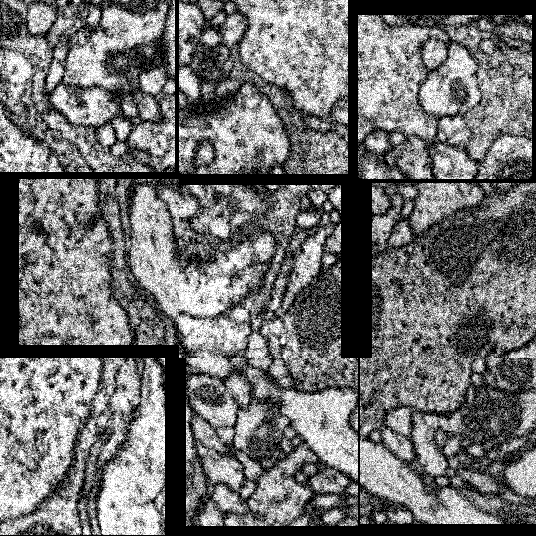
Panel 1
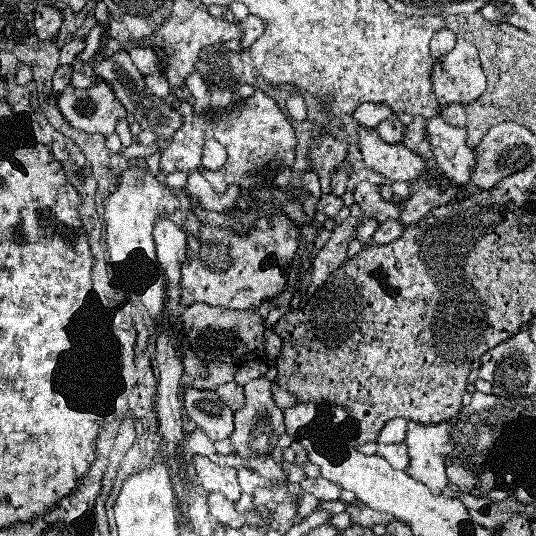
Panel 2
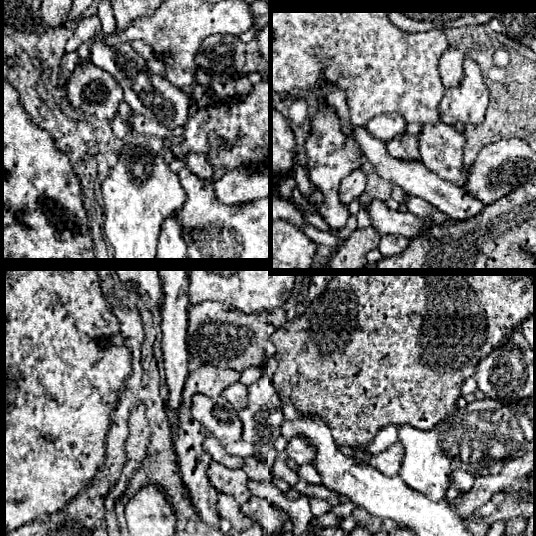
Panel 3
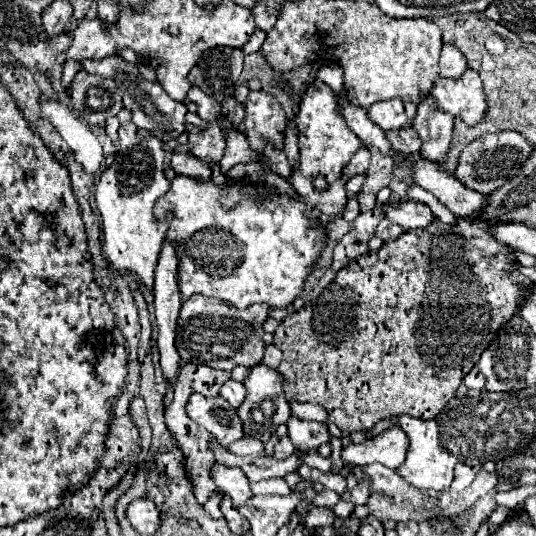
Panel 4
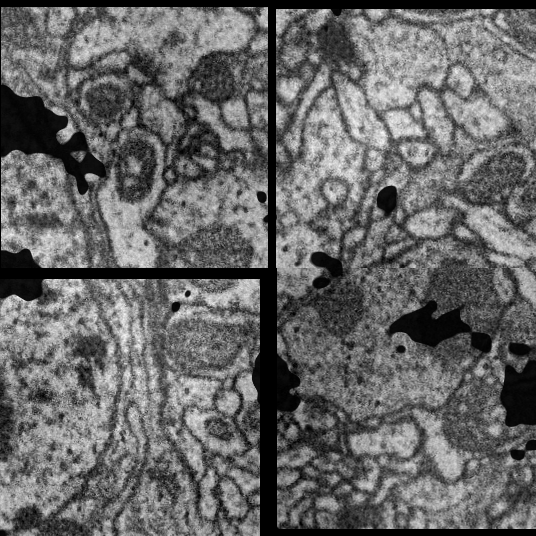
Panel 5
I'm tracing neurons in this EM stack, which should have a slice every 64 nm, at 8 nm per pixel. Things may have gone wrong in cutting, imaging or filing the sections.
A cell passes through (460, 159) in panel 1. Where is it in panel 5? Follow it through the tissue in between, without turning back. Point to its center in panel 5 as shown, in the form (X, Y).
(441, 129)

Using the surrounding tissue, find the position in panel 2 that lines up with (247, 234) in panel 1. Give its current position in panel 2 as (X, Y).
(264, 228)

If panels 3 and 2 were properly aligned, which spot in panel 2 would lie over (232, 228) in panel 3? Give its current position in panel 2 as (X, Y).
(229, 239)

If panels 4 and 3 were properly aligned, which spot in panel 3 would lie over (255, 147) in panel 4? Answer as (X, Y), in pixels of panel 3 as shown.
(258, 136)

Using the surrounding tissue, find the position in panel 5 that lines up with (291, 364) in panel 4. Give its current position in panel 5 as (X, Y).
(300, 356)

